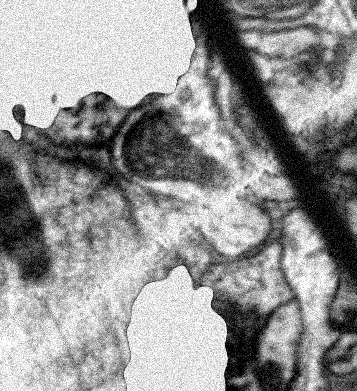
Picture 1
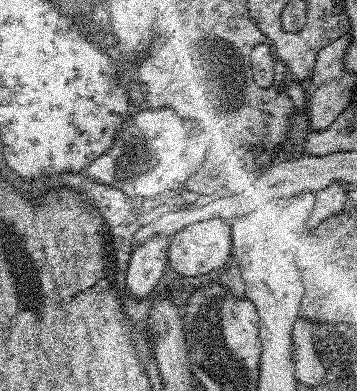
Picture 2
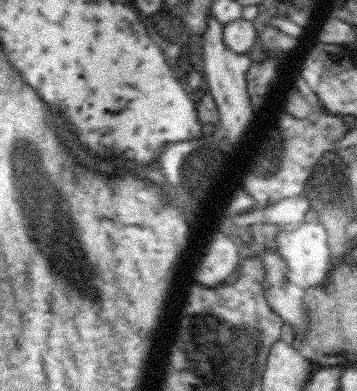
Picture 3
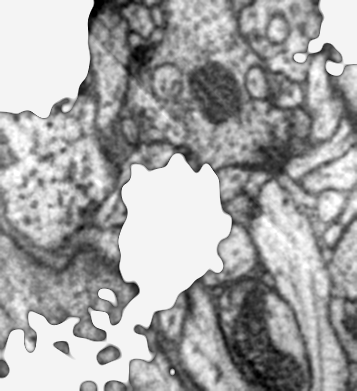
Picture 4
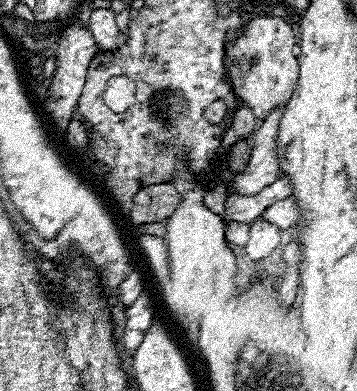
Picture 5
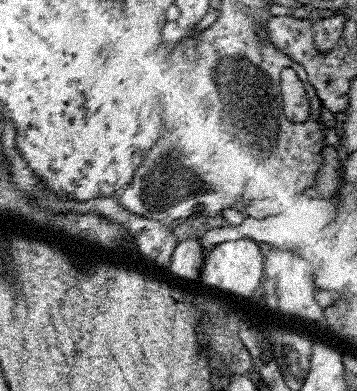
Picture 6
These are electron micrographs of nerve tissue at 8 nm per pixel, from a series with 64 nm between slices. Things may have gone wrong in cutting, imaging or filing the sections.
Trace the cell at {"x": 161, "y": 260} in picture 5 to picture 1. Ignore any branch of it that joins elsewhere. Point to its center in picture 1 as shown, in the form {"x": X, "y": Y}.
{"x": 234, "y": 228}

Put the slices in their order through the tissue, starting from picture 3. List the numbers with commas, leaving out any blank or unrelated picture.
3, 1, 6, 2, 4, 5

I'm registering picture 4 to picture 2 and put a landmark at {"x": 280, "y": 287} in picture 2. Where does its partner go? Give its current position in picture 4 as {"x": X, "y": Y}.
{"x": 312, "y": 282}

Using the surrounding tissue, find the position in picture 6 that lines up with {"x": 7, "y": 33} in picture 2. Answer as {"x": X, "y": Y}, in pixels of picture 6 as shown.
{"x": 37, "y": 63}

